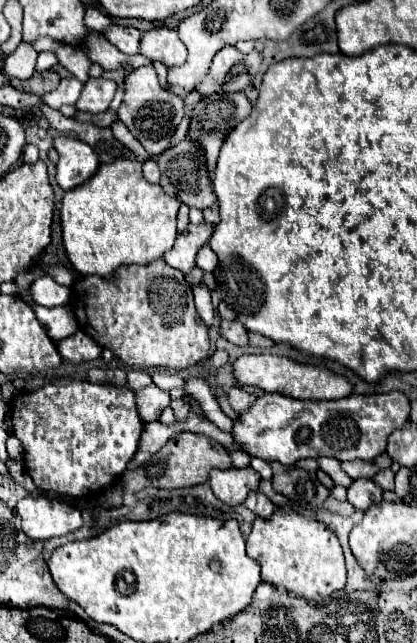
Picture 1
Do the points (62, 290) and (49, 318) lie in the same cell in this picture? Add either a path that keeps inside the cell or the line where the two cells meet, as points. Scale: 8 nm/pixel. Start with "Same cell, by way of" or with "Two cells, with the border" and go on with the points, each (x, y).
Two cells, with the border (30, 285), (32, 297), (34, 298), (34, 301), (38, 303), (38, 305), (49, 308), (57, 306), (68, 306)

